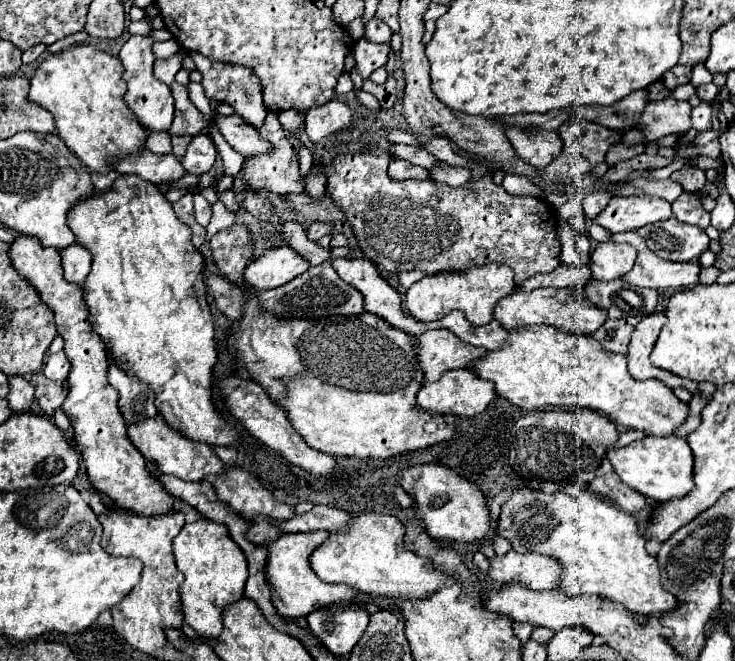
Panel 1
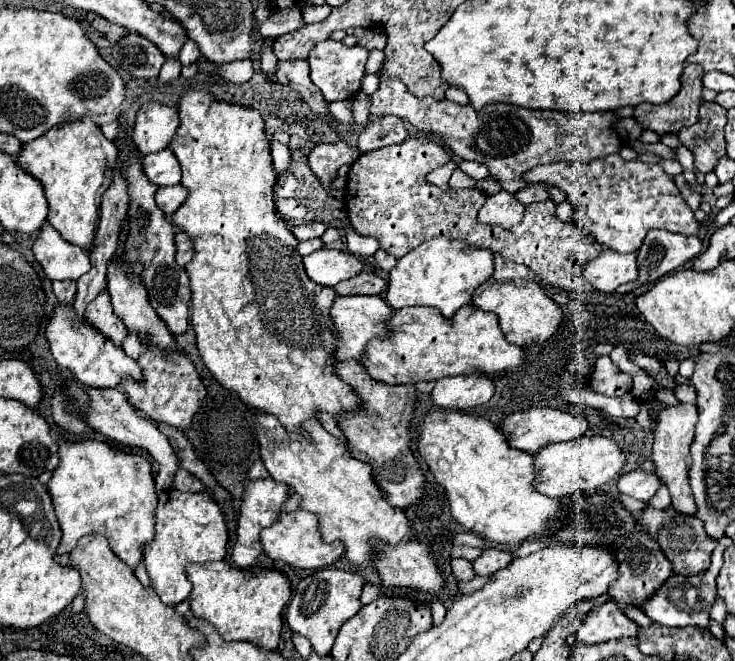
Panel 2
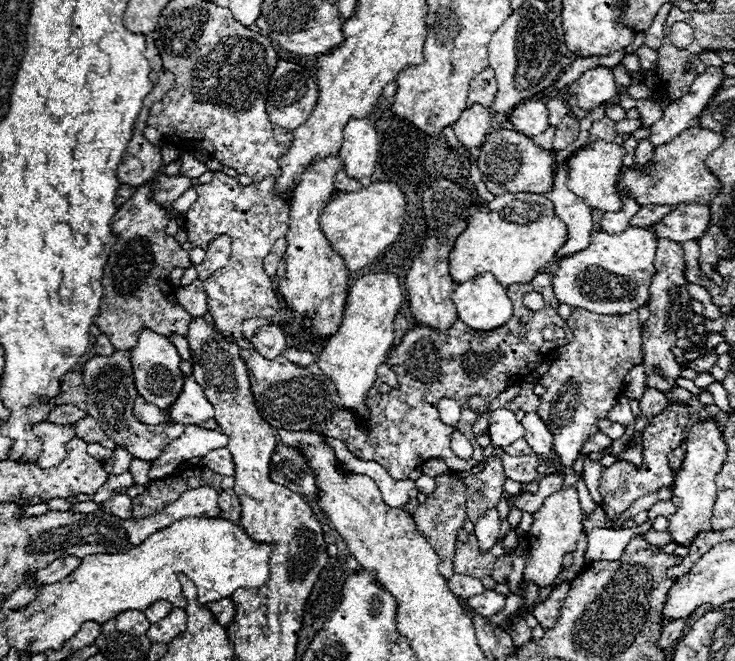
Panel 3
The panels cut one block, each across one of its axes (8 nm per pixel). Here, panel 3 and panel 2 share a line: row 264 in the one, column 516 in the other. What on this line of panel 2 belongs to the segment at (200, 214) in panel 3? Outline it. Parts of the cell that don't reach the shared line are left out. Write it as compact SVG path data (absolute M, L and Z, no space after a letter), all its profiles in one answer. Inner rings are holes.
M406 138L402 144L392 144L384 146L372 152L362 154L348 172L348 186L346 186L346 210L348 210L348 220L352 228L362 234L362 236L374 236L380 242L380 248L384 248L388 254L394 258L406 256L412 248L420 246L422 242L444 236L450 240L464 240L468 246L478 246L486 248L492 252L502 254L502 258L518 262L528 266L542 282L566 290L566 292L584 292L584 280L582 272L590 260L594 260L602 248L594 242L592 236L580 232L574 228L574 224L566 224L556 218L554 214L554 202L534 202L526 206L526 212L522 216L522 224L514 226L510 230L498 228L498 226L486 226L478 222L478 210L486 202L484 192L476 188L462 188L462 190L452 190L452 188L438 188L426 182L426 174L436 170L438 166L444 166L450 162L450 154L436 142L422 140L422 138Z

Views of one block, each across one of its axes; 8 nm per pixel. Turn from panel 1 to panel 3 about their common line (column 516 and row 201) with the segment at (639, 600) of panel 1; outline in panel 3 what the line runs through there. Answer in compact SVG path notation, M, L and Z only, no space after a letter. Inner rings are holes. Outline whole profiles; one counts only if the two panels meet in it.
M500 194L484 204L458 236L450 254L450 276L454 282L472 280L490 272L504 286L530 282L542 266L554 260L556 250L566 242L566 224L554 214L554 204L542 194Z

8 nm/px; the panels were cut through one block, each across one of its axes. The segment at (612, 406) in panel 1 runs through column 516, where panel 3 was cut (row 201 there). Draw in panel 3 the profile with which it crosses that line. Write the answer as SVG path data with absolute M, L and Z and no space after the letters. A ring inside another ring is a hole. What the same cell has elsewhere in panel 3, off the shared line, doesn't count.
M372 182L366 188L356 192L334 192L332 200L326 204L320 226L330 246L344 258L348 272L360 270L368 266L386 246L390 246L400 230L402 230L402 216L406 208L404 192L394 182Z

